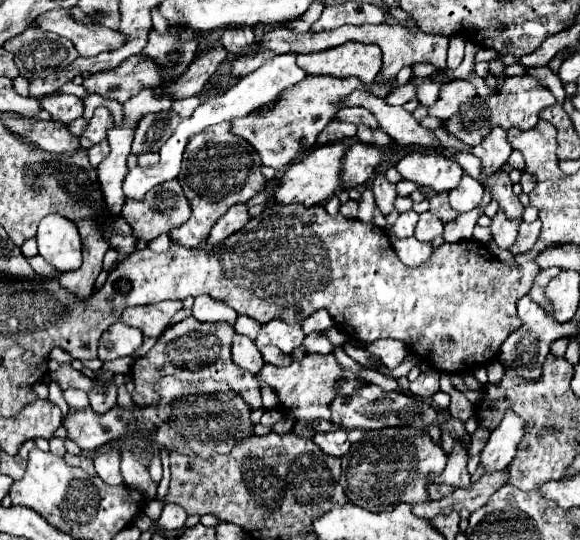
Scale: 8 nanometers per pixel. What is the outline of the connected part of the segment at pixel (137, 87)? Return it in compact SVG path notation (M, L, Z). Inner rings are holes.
M132 55L116 69L90 75L88 79L84 79L84 87L88 89L88 93L98 93L102 97L126 103L142 89L162 85L162 71L162 65L154 63L154 59Z

